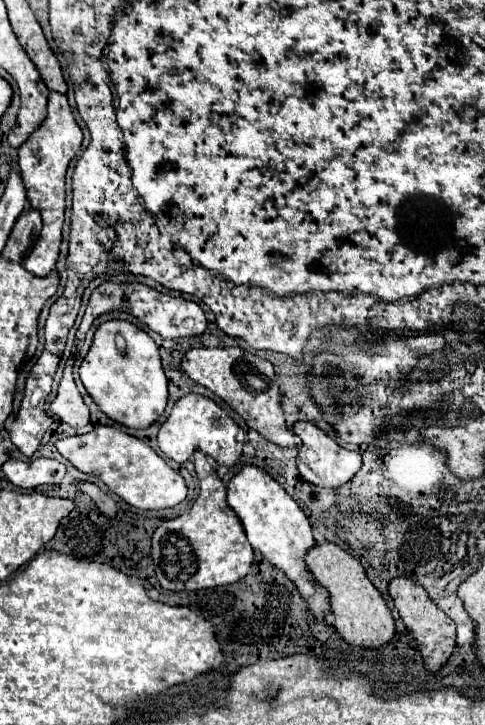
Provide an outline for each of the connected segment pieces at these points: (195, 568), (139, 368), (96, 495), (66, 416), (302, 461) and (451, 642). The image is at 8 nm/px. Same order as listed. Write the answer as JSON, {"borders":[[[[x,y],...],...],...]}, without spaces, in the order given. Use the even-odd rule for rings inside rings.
{"borders":[[[[194,454],[194,466],[200,480],[200,494],[192,508],[172,520],[162,522],[152,536],[152,560],[156,578],[166,590],[200,590],[214,586],[228,586],[242,580],[252,566],[254,550],[248,544],[242,522],[226,504],[226,486],[208,464],[206,454]]],[[[108,320],[98,326],[94,342],[80,366],[80,380],[100,410],[128,428],[148,428],[162,416],[168,402],[168,380],[162,370],[158,346],[132,322]],[[116,332],[126,338],[124,350],[120,350],[114,342]]],[[[76,482],[76,486],[94,500],[94,504],[100,508],[100,512],[104,512],[106,516],[116,514],[116,502],[106,492],[102,492],[96,484],[92,484],[92,482]]],[[[64,372],[60,386],[58,386],[58,394],[54,398],[54,402],[50,404],[50,410],[66,424],[70,424],[72,428],[82,428],[88,424],[88,406],[82,400],[82,394],[78,392],[72,372]]],[[[296,422],[294,432],[302,438],[302,446],[298,450],[298,472],[306,482],[316,486],[338,488],[348,480],[352,480],[352,476],[360,470],[362,454],[358,450],[346,450],[332,436],[320,430],[314,422]]],[[[412,576],[392,578],[392,582],[388,586],[388,592],[394,598],[398,614],[404,620],[406,628],[416,638],[416,642],[420,646],[420,652],[424,656],[424,664],[428,666],[430,672],[436,672],[450,658],[450,654],[452,654],[452,650],[456,646],[456,626],[454,626],[454,622],[434,604],[434,600],[428,596],[424,586],[416,584],[412,580]]]]}

